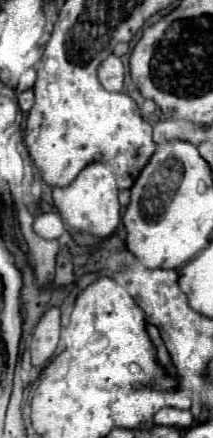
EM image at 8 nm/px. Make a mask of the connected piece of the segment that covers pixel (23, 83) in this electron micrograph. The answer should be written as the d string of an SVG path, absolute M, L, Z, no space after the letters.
M28 69L28 71L24 71L24 73L22 73L22 77L20 77L20 81L18 81L16 93L22 93L22 91L30 89L30 87L34 85L34 81L36 81L36 71L34 71L34 69Z

